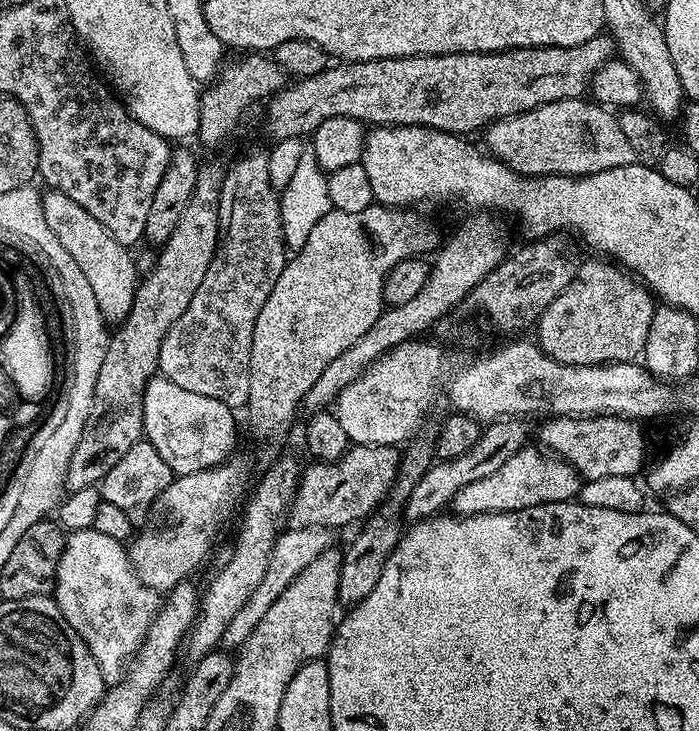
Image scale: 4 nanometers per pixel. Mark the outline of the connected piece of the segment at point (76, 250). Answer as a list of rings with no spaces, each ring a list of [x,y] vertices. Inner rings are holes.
[[[51,190],[43,193],[44,213],[50,230],[54,230],[54,238],[62,242],[66,254],[78,262],[78,270],[86,274],[86,282],[94,290],[94,298],[98,298],[98,310],[102,310],[104,319],[109,322],[122,322],[129,314],[136,302],[138,275],[136,264],[125,245],[118,243],[114,234],[93,218],[74,202],[74,198],[66,198],[66,194]]]

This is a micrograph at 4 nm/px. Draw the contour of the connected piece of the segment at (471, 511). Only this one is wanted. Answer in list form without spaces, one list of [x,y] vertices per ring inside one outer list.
[[[539,447],[519,448],[494,474],[462,486],[452,499],[451,507],[461,516],[477,516],[483,512],[520,512],[530,506],[557,504],[563,500],[575,500],[580,495],[582,477],[572,464],[567,464],[560,456]]]

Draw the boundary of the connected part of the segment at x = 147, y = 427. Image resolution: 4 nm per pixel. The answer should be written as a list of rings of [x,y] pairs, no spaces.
[[[162,375],[149,380],[144,391],[144,436],[176,476],[217,468],[233,455],[236,420],[232,416],[233,409],[227,404],[206,398],[206,394],[182,390]]]

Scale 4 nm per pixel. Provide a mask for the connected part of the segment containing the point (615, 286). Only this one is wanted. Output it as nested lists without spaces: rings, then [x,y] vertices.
[[[604,258],[596,259],[600,260],[588,260],[584,265],[580,264],[575,269],[573,280],[538,317],[540,348],[558,363],[570,364],[573,368],[609,366],[635,361],[644,351],[646,338],[650,334],[650,322],[657,310],[657,305],[652,304],[653,295],[643,283],[633,279],[623,267]]]

